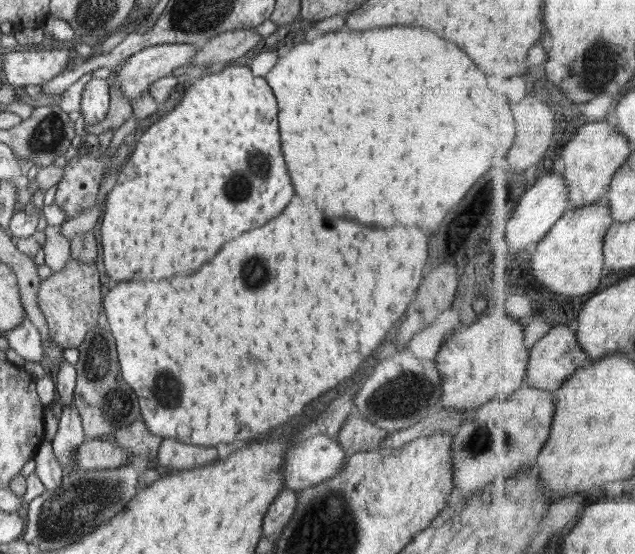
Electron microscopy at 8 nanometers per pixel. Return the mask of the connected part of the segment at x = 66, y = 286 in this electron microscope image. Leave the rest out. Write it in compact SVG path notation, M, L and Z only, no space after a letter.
M72 258L60 271L40 280L37 302L49 325L49 339L63 350L78 348L86 333L98 324L98 315L103 309L100 272L96 264Z

